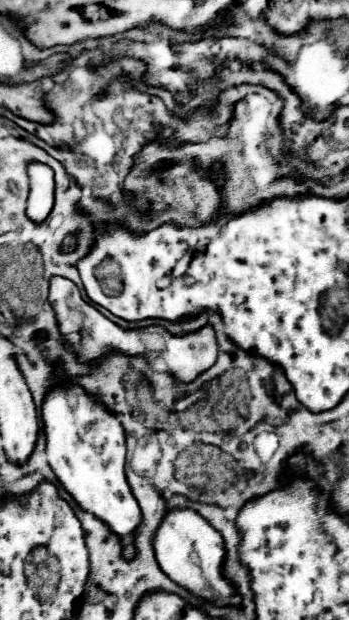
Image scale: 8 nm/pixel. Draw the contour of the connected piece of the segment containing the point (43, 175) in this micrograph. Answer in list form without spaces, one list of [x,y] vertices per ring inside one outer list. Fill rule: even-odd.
[[[31,161],[27,165],[27,175],[31,179],[27,217],[33,223],[43,223],[55,205],[55,173],[49,165]]]

